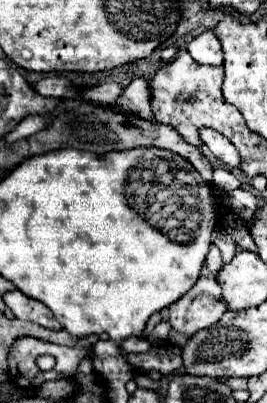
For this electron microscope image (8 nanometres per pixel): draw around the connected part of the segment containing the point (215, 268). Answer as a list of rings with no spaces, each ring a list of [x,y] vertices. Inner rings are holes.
[[[212,245],[210,247],[205,260],[205,264],[207,265],[210,272],[214,275],[216,275],[219,272],[220,268],[222,268],[223,259],[221,256],[221,252],[217,246]]]

